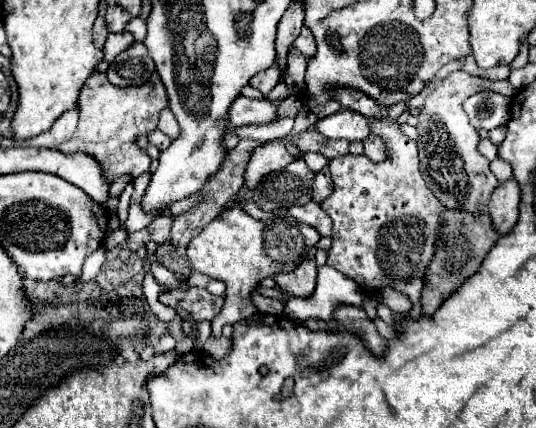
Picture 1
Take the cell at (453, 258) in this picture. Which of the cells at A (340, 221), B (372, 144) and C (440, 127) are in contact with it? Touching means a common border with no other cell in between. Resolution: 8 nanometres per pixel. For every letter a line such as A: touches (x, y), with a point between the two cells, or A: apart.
A: touches (430, 261)
B: apart
C: touches (464, 209)

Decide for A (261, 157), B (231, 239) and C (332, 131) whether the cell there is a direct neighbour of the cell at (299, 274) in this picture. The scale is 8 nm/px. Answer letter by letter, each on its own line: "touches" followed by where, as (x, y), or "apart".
A: apart
B: touches (292, 269)
C: apart

